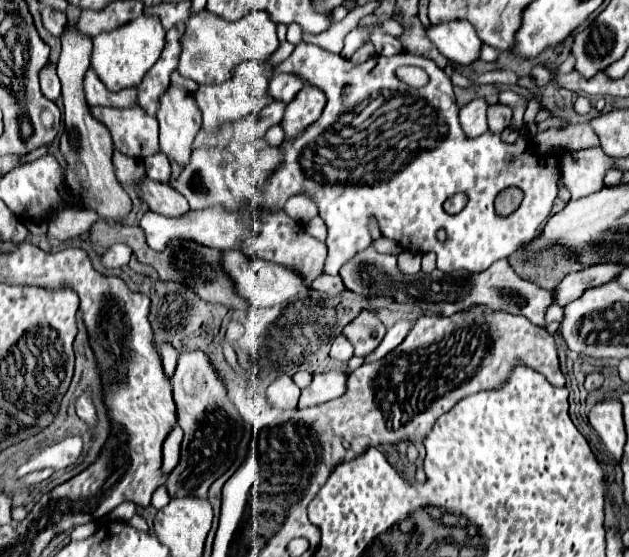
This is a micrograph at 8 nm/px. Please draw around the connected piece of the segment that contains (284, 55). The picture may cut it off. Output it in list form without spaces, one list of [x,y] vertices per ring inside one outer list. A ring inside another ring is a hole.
[[[282,41],[280,47],[264,63],[244,61],[232,69],[232,77],[228,81],[218,83],[218,85],[198,85],[194,99],[202,111],[202,119],[204,119],[202,129],[216,131],[216,127],[220,127],[220,123],[236,123],[236,119],[244,119],[244,115],[262,111],[272,101],[272,95],[268,95],[270,75],[274,75],[276,67],[284,59],[288,59],[292,55],[292,51],[294,51],[294,45],[290,41]]]

